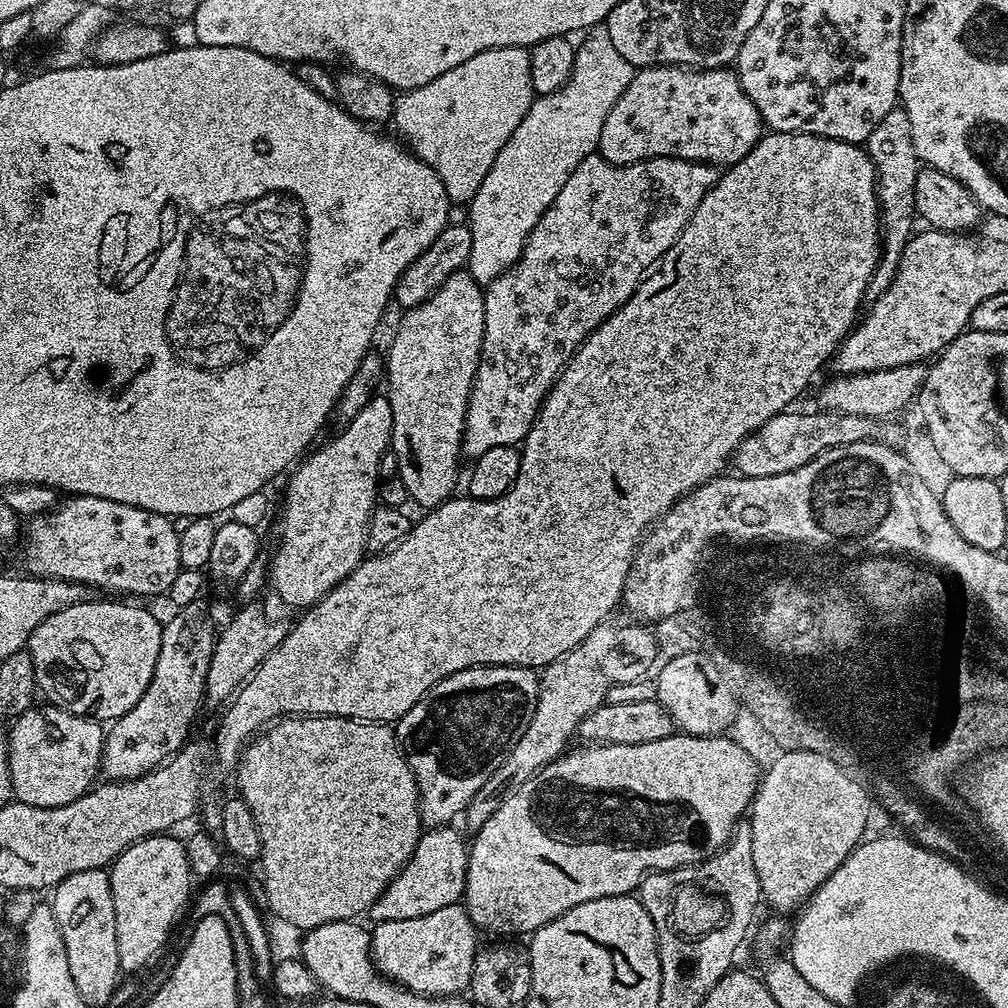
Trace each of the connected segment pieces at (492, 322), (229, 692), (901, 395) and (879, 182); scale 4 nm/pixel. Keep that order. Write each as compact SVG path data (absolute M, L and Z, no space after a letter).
M593 154L582 158L582 162L578 162L574 174L570 174L570 178L566 178L566 186L562 186L562 190L558 190L558 198L554 198L554 202L542 214L542 218L538 218L538 226L534 226L534 230L530 230L530 234L524 243L524 249L520 257L514 262L514 266L507 268L501 276L494 278L494 282L490 282L484 288L486 322L482 334L482 350L480 351L478 370L472 383L468 409L466 410L464 443L462 445L462 452L465 457L475 458L486 454L486 450L494 450L494 446L516 446L523 441L532 428L536 415L540 413L540 406L544 403L544 397L547 396L552 385L556 383L560 371L568 365L569 358L580 349L581 342L596 327L602 322L606 322L606 318L610 314L617 312L635 294L636 287L640 285L641 280L653 271L654 266L659 265L660 259L666 254L666 250L670 250L670 246L674 246L674 242L682 234L686 222L690 222L694 210L698 210L698 202L702 202L702 198L708 190L716 185L717 179L717 169L711 164L699 164L697 160L683 160L669 156L659 156L633 164L611 164L602 159L599 154Z
M244 605L217 635L212 648L210 666L207 668L205 701L221 707L235 695L245 680L256 672L257 666L281 644L287 636L285 624L270 618L258 605Z
M924 364L910 366L894 366L890 370L874 370L853 376L837 375L820 393L816 400L821 409L838 412L853 412L856 415L892 418L908 403L915 401L920 395L920 388L924 384Z
M897 106L874 126L870 138L866 141L868 157L876 167L876 199L880 201L880 223L882 225L882 243L880 260L876 263L874 274L868 283L867 299L879 298L894 282L904 247L914 235L912 218L917 215L915 208L915 179L922 167L914 150L914 134L910 131L910 118L903 106Z

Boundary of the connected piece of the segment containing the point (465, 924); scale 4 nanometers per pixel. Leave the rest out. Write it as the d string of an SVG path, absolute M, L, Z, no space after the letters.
M460 904L402 922L382 922L371 929L376 971L423 996L454 996L469 987L476 962L478 930Z

